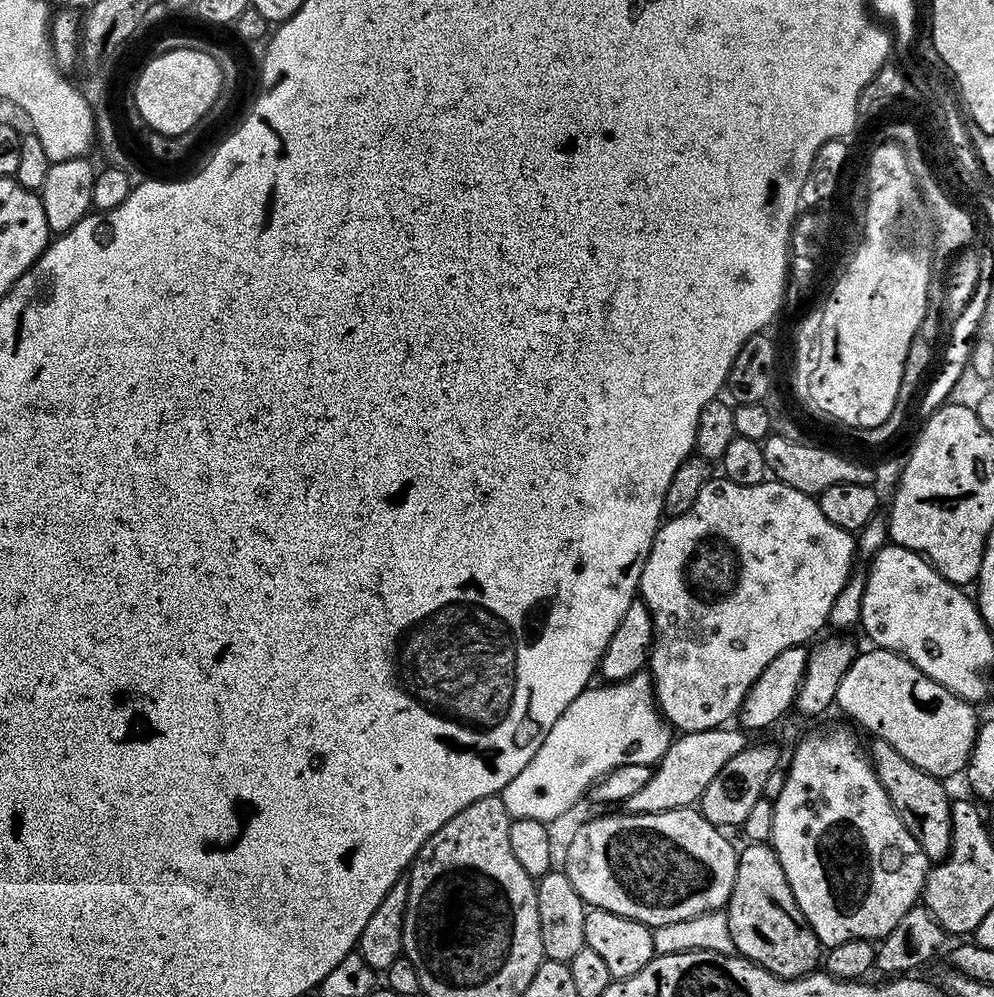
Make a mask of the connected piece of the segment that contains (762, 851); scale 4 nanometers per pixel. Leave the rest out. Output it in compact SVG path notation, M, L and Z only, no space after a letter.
M748 842L744 845L745 848L741 847L738 852L734 890L726 905L730 938L733 939L735 951L784 980L797 980L799 976L807 976L821 963L820 939L814 934L810 922L806 922L790 890L790 882L786 882L786 870L782 870L782 862L778 862L778 854L773 850L771 843Z

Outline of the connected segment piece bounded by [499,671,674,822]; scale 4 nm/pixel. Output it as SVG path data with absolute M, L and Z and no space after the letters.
M642 671L625 680L604 682L601 685L601 688L585 688L578 698L574 698L574 702L570 702L570 706L566 706L566 710L562 710L558 722L550 726L550 734L546 734L542 746L538 746L538 754L534 754L534 758L530 758L530 762L526 762L521 772L514 774L512 781L499 793L513 820L534 818L547 822L557 818L558 814L565 813L570 806L585 799L592 785L602 780L608 772L631 764L652 766L662 758L662 754L666 754L674 736L668 721L661 716L656 706L651 675Z

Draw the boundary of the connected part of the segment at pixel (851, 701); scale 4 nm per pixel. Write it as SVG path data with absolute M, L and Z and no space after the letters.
M873 647L871 651L861 651L838 682L835 707L840 707L853 720L853 725L861 724L869 732L869 737L890 742L890 746L894 746L894 750L898 750L902 758L906 758L924 772L929 772L931 776L959 777L972 756L978 727L975 712L977 709L962 697L956 696L946 686L928 678L918 666L899 652L880 647Z

